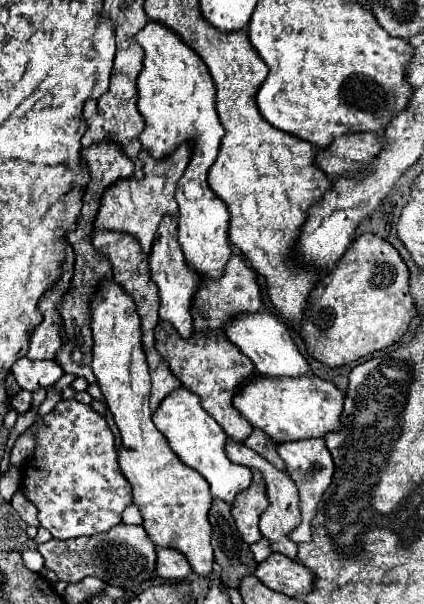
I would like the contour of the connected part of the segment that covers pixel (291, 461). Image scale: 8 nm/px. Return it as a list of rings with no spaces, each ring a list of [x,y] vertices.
[[[306,439],[306,441],[288,441],[288,443],[280,443],[278,445],[278,453],[280,457],[286,461],[286,471],[290,475],[290,479],[296,483],[298,493],[300,493],[300,507],[302,507],[302,525],[298,525],[294,529],[294,533],[290,533],[290,539],[294,539],[294,543],[302,543],[302,541],[310,541],[312,529],[310,529],[310,521],[316,513],[316,505],[322,499],[324,491],[328,489],[328,485],[332,483],[332,475],[334,475],[334,461],[330,451],[326,449],[324,439]]]

